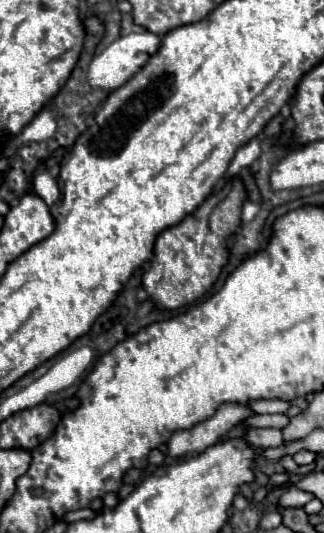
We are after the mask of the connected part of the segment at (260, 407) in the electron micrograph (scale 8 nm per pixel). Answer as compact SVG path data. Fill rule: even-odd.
M259 400L259 402L253 402L249 408L255 410L257 414L285 414L289 406L291 404L285 400Z

